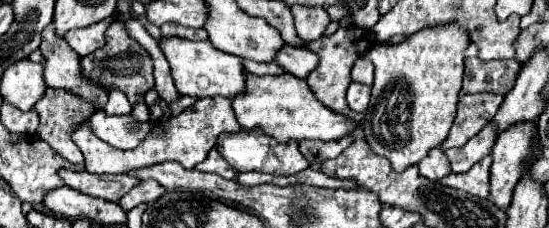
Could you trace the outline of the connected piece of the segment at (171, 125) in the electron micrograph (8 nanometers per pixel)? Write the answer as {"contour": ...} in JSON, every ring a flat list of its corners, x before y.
{"contour":[[207,97,207,99,197,99,197,103,185,109,181,115,169,117,167,121,161,121,161,123,153,123,153,129,149,131,149,135,135,149,129,149,129,151,121,151,103,143,101,139,95,137,93,131,89,131,87,123,81,123,73,131,73,141,85,155,87,171,101,175,101,173,129,173,129,171,151,167,165,161,177,161,185,169,193,169,215,147,217,137,221,133,235,133,235,131,241,131,241,125,237,123,235,113,231,109,231,99]]}

